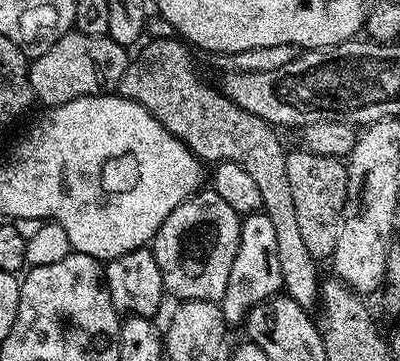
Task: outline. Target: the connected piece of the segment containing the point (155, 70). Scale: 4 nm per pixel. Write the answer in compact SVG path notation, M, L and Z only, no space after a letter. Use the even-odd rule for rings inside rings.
M169 37L154 38L150 43L147 41L137 51L139 54L133 55L124 76L118 81L117 93L152 112L156 120L160 120L160 124L184 142L203 163L214 164L225 160L240 164L240 168L245 168L255 178L260 187L264 212L276 227L276 248L280 256L285 297L307 308L317 307L320 302L320 262L312 256L312 252L308 252L300 233L296 203L292 200L292 184L288 184L288 150L278 139L279 131L269 122L260 120L260 116L244 112L244 108L228 100L215 83L213 86L205 82L198 75L198 66L194 63L195 51L183 39Z

